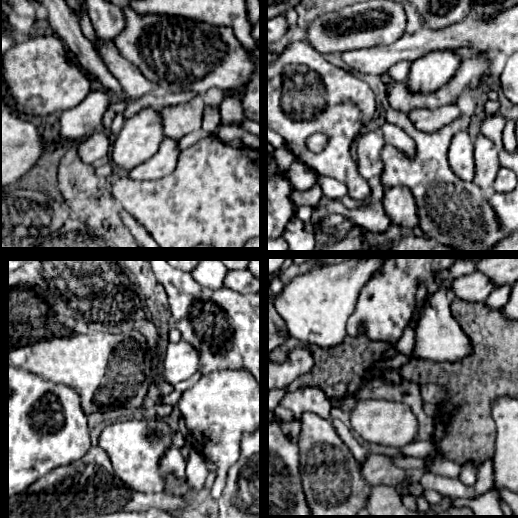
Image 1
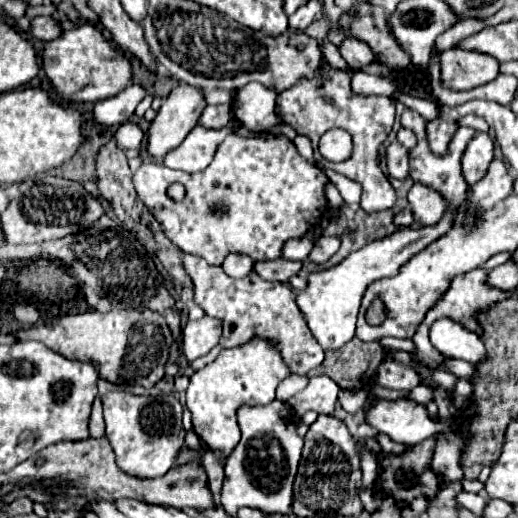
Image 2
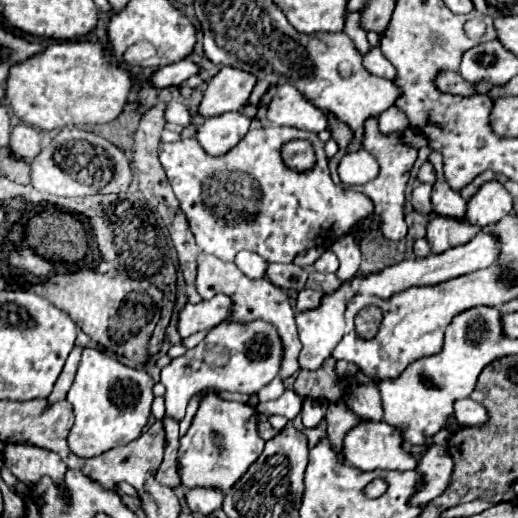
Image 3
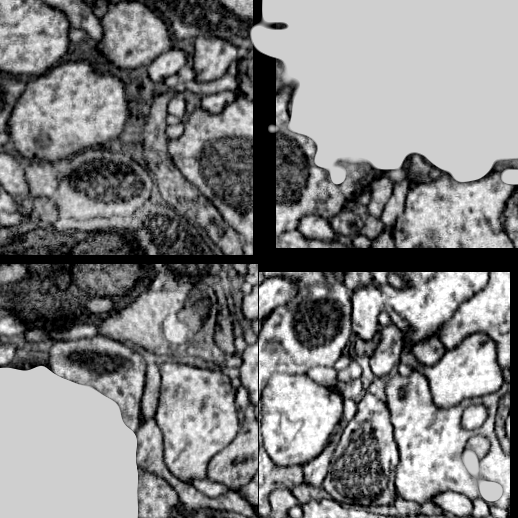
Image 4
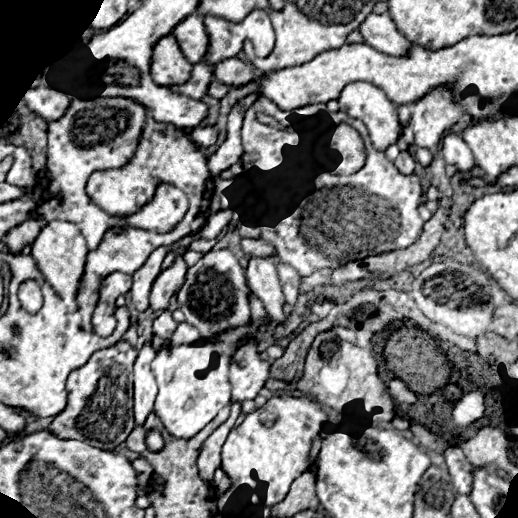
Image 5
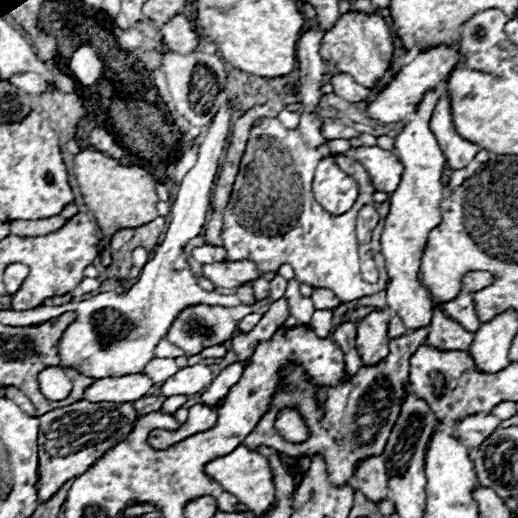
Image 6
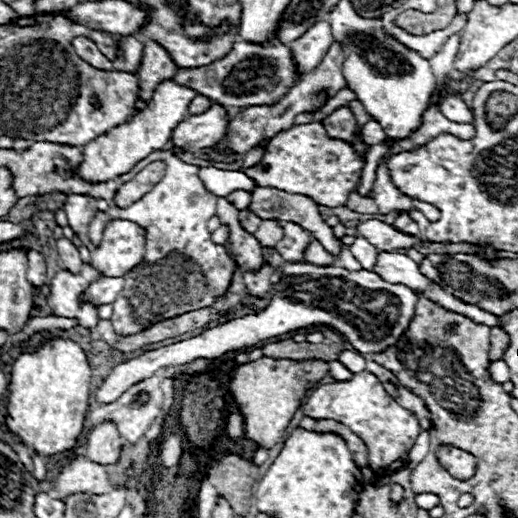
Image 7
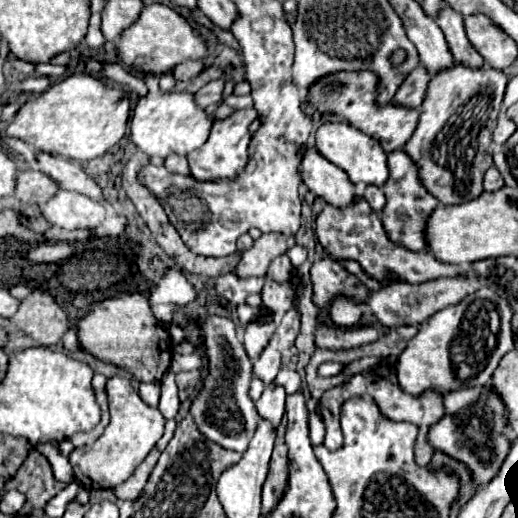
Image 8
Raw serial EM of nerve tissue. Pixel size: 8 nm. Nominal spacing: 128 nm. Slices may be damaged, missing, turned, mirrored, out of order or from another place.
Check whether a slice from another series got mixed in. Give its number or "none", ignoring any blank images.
none

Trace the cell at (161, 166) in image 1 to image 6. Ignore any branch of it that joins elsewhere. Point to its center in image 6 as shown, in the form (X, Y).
(331, 131)

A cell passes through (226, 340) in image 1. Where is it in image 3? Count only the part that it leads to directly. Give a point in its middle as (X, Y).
(253, 300)

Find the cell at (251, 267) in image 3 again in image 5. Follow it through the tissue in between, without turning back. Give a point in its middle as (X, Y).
(257, 247)

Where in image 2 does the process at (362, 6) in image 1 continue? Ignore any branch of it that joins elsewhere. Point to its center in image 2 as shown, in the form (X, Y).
(416, 24)

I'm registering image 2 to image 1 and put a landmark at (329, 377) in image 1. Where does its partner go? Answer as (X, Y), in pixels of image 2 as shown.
(337, 371)

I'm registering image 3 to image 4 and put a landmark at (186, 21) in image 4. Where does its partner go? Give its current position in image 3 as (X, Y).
(226, 35)

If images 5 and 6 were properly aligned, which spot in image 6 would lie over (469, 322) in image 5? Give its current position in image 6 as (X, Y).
(166, 63)

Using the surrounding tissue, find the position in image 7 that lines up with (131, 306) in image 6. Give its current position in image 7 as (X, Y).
(343, 324)

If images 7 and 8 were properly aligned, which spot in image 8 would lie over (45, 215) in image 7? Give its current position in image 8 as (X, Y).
(220, 70)

